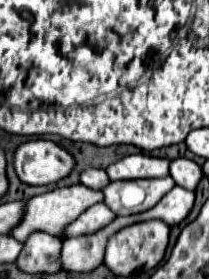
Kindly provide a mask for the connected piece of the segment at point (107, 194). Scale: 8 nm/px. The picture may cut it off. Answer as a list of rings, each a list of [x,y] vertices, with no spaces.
[[[163,176],[157,180],[123,180],[123,182],[109,182],[101,188],[103,204],[111,208],[117,216],[129,216],[143,210],[149,210],[175,186],[171,176]]]

